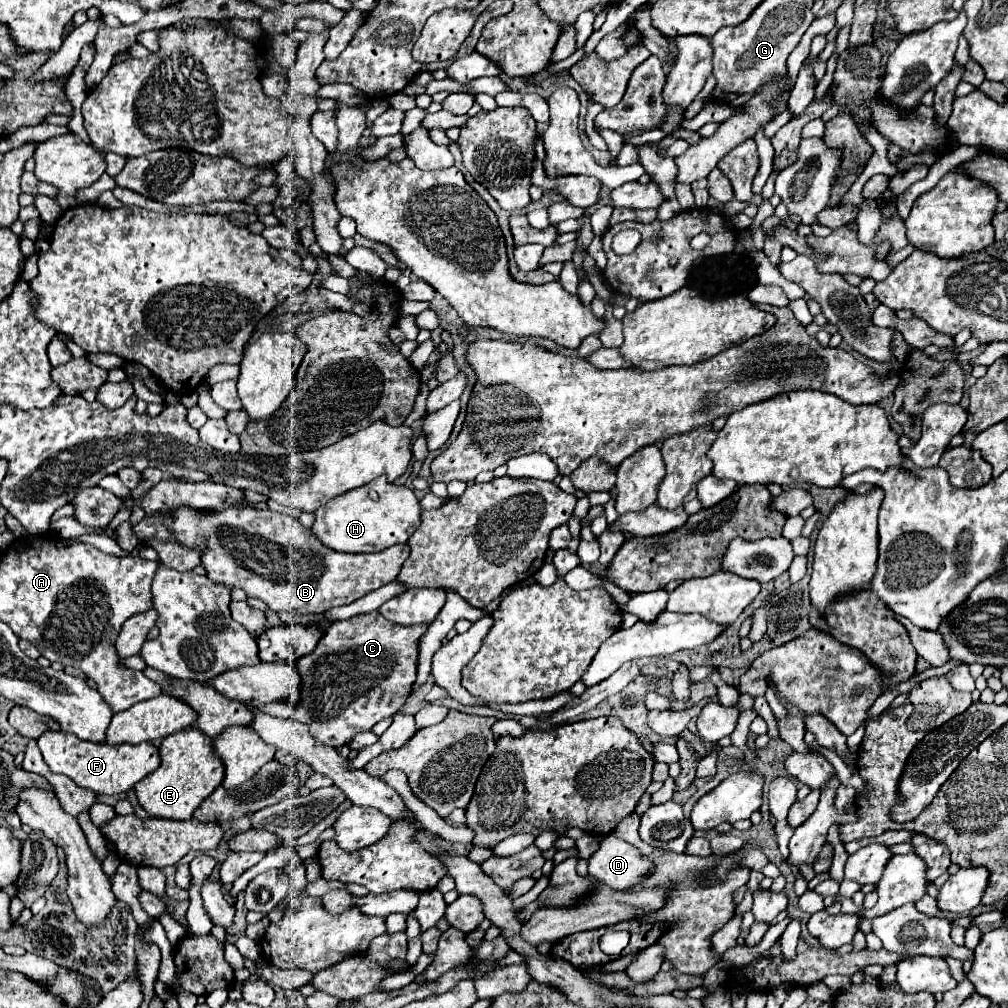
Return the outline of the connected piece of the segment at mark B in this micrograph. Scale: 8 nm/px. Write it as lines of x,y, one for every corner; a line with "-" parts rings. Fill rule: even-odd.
243,504
243,508
231,508
227,512
211,512
201,514
191,508
179,508
169,516
151,516
133,526
133,532
143,542
145,536
157,536
157,540
181,540
187,546
203,546
203,566
207,576
229,588
241,588
247,596
261,598
275,612
289,614
321,614
329,608
351,604
357,598
365,596
371,590
377,590
397,578
403,562
409,556
407,544
397,544
385,548
383,552
373,554
345,554
327,548
315,534
311,538
309,530
295,522
293,518
271,512
271,510
255,510
251,504

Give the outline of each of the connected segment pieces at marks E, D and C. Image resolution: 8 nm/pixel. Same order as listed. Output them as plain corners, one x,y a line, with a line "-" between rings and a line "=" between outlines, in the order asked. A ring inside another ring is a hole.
199,728
169,734
159,746
161,766
135,784
135,796
151,818
189,820
199,804
223,782
223,764
215,756
211,738
=
615,834
605,836
601,848
589,858
589,874
613,890
637,886
651,872
653,862
=
377,610
349,620
335,620
317,648
299,658
297,668
303,680
301,704
289,708
285,702
253,702
267,714
305,722
319,744
333,748
347,744
355,734
369,732
379,720
391,718
411,694
417,676
419,640
427,624
401,626
385,620

